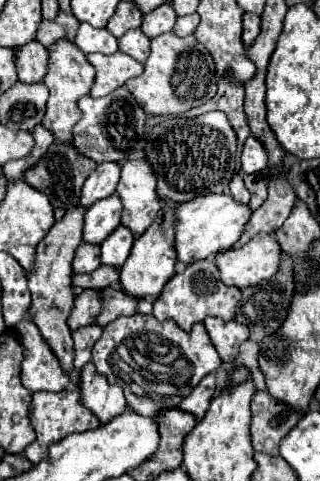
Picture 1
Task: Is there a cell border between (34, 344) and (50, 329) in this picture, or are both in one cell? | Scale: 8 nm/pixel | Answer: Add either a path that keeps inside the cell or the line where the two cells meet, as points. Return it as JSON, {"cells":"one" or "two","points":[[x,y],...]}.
{"cells":"two","points":[[28,317],[37,325],[37,328],[41,331],[41,336],[43,336],[51,350],[57,355],[63,370],[65,370]]}

